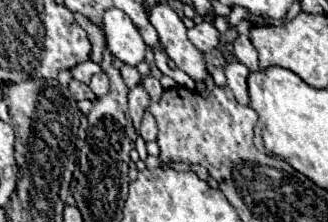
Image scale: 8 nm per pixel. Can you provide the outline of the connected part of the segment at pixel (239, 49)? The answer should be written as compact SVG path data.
M241 20L237 24L237 38L235 38L235 56L241 64L245 64L251 72L259 70L259 62L257 62L257 50L249 38L249 28L251 22L249 20Z

